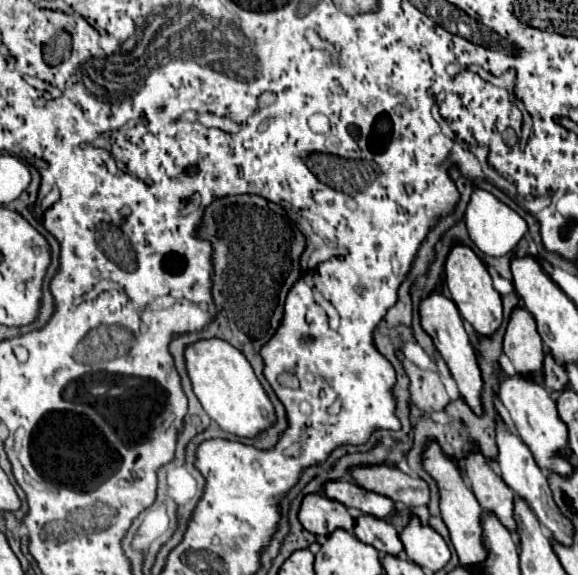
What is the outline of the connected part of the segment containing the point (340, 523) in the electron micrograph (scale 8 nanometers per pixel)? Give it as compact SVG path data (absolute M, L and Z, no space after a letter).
M320 494L306 496L298 516L302 526L320 538L328 538L334 530L352 532L356 526L356 518L350 516L344 504L334 502Z

